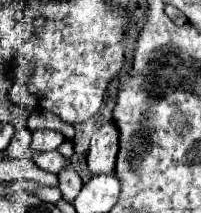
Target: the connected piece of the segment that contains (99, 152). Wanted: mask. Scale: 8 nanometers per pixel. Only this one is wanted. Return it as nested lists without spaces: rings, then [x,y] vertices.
[[[112,121],[104,123],[90,141],[90,149],[86,155],[88,171],[94,177],[96,173],[112,173],[118,155],[118,131]]]

